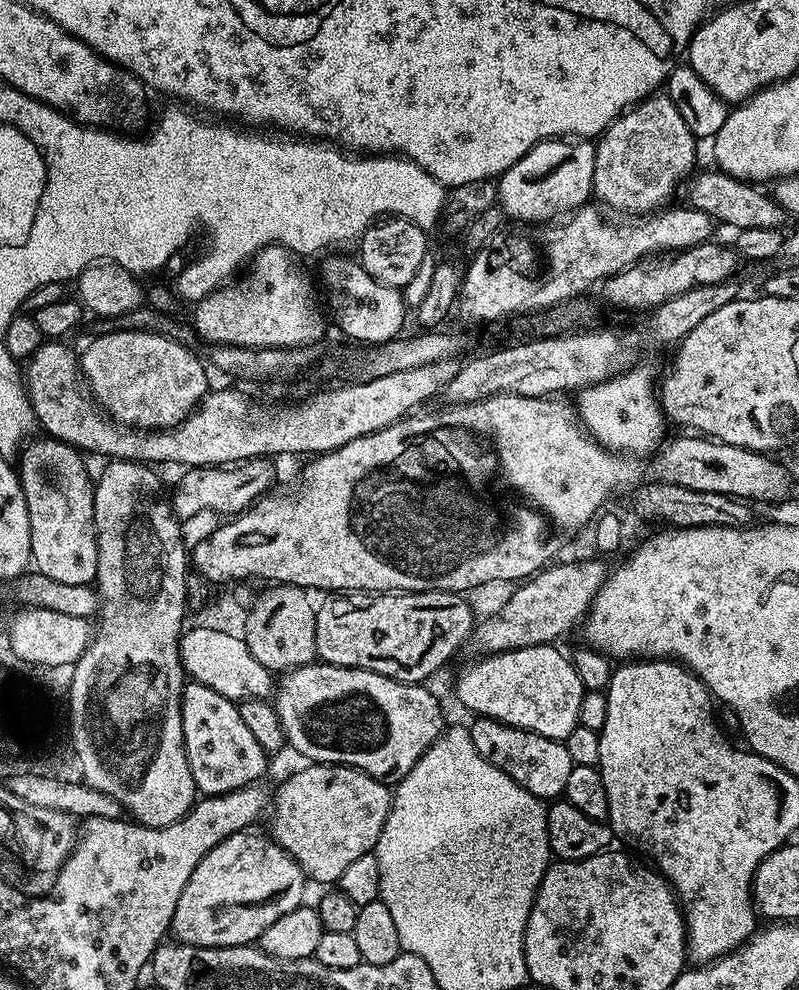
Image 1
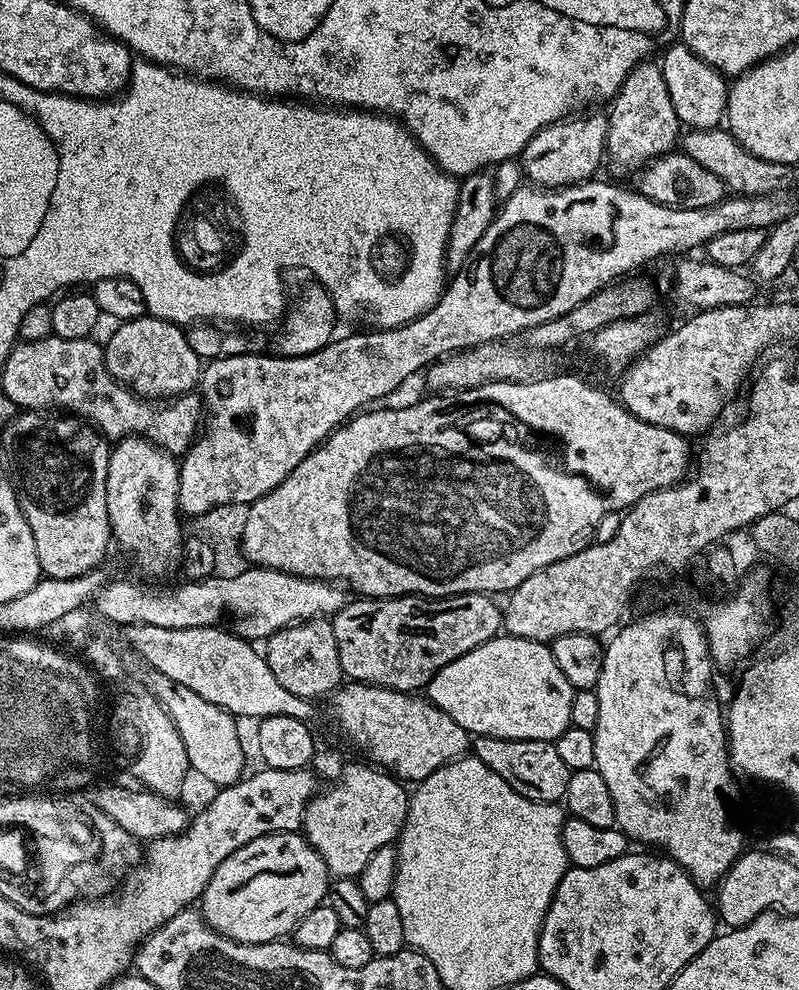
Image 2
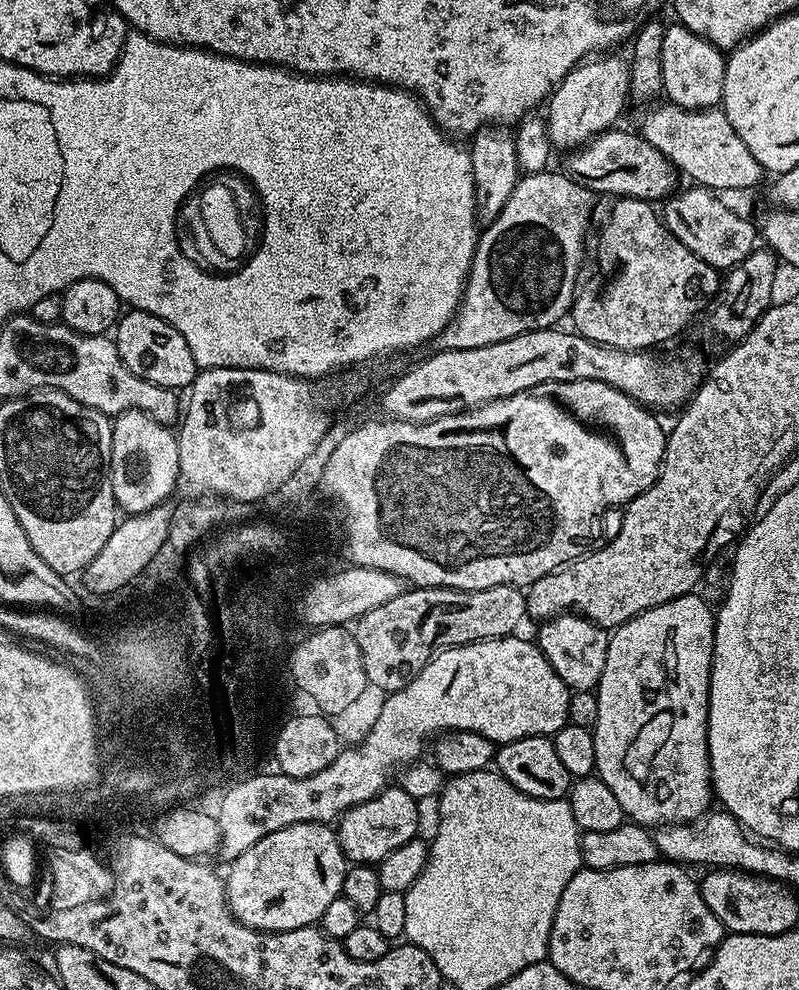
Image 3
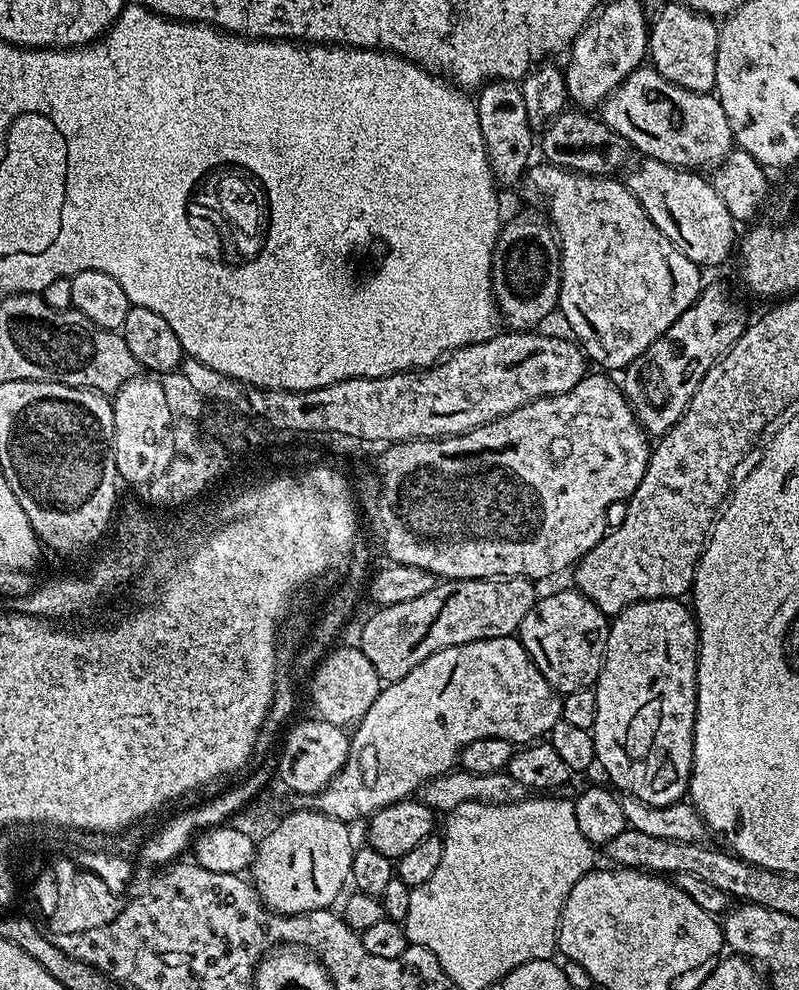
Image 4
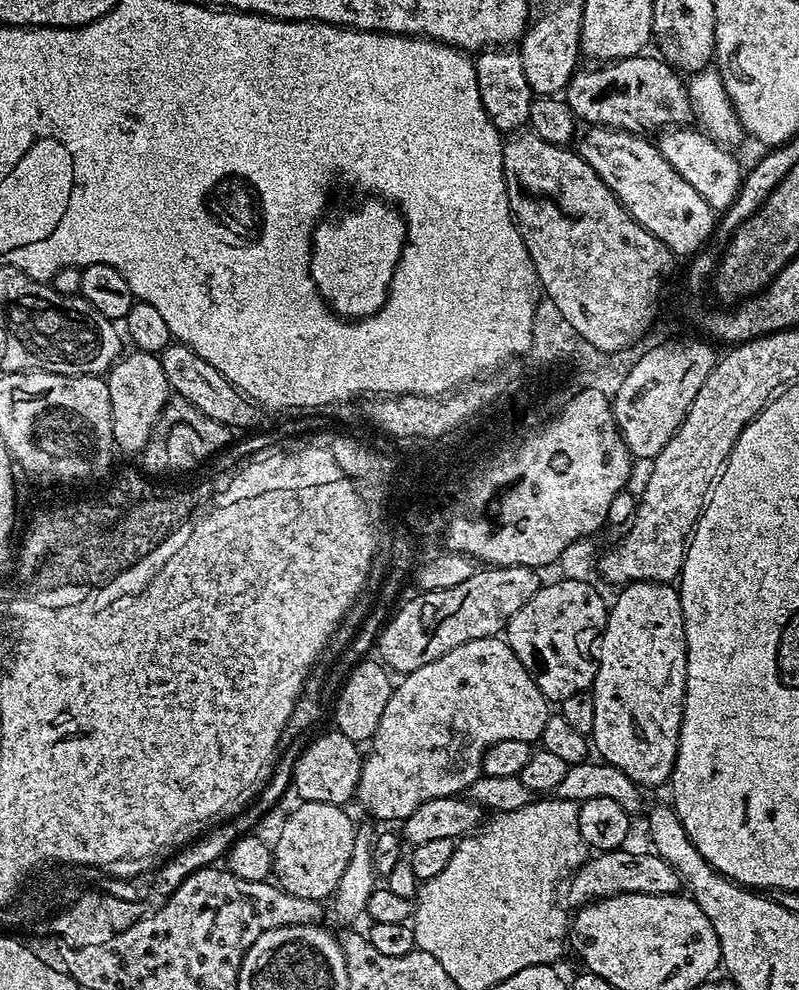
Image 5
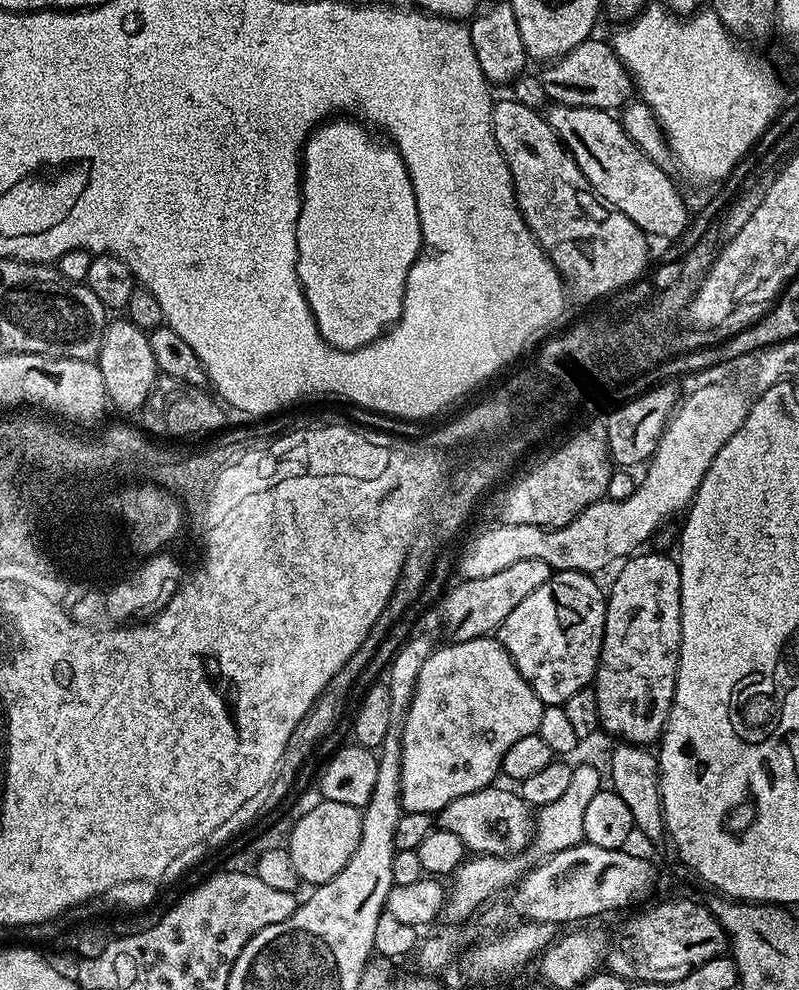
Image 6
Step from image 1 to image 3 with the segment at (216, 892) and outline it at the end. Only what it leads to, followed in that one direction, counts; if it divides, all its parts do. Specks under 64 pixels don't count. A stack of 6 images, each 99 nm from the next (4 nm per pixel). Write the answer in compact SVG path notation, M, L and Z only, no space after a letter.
M291 824L282 830L274 830L274 834L266 834L266 838L254 842L250 850L231 861L229 868L232 869L228 876L226 872L224 880L224 893L228 896L228 909L236 919L259 932L285 932L319 925L322 914L326 914L326 906L341 896L342 878L350 866L339 835L330 829L328 824Z

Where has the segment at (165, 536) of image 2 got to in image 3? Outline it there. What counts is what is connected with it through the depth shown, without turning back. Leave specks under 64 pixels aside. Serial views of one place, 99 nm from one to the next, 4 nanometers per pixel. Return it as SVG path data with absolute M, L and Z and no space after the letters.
M137 408L112 420L110 482L121 513L135 514L160 508L163 500L178 488L179 479L178 436L169 425L159 424L150 414Z

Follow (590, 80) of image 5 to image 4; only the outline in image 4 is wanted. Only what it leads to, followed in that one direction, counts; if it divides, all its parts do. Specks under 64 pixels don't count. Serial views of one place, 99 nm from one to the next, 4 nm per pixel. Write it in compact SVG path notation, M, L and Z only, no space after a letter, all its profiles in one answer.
M641 66L615 88L598 108L599 119L614 134L626 138L633 149L641 153L641 157L657 160L663 164L672 164L676 168L689 170L715 170L723 164L726 157L734 150L734 141L730 122L726 118L726 110L722 110L722 102L715 94L707 92L691 92L682 86L674 86L658 70L651 66Z

